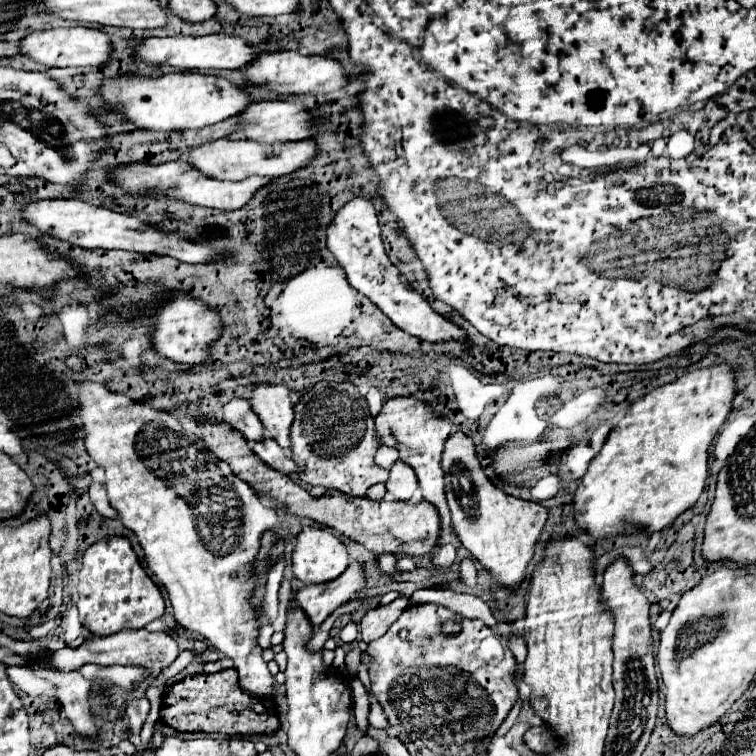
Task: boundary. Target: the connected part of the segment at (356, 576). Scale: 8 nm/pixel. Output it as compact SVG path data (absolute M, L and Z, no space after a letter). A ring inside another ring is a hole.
M351 564L347 572L325 584L311 584L295 592L293 606L297 604L313 626L319 626L335 608L345 604L357 590L365 586L363 568Z

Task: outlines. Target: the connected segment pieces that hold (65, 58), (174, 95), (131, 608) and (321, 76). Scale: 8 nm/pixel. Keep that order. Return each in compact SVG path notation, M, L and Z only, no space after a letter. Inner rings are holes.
M53 28L45 32L33 32L21 40L21 50L25 56L49 66L49 68L75 68L75 66L105 66L111 60L113 44L111 38L93 28Z
M165 74L159 78L141 78L141 76L121 76L105 78L101 84L101 96L111 104L113 112L123 114L129 122L137 124L141 130L185 130L185 128L205 128L227 120L231 116L243 114L253 96L243 88L231 84L219 76L205 74Z
M111 536L91 544L81 560L79 584L77 584L77 610L81 624L93 636L111 636L119 630L139 630L157 620L165 612L165 600L147 572L141 568L127 538Z
M263 52L263 54L259 54L259 58L255 62L251 62L247 68L243 68L243 72L253 84L265 84L267 88L271 88L273 92L279 92L279 94L317 96L317 94L341 90L349 80L349 74L337 60L331 60L327 56L303 56L299 52L273 52L273 54Z

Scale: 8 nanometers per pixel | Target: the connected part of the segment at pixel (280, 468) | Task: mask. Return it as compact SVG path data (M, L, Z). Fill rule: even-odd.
M271 438L263 440L263 442L251 442L249 448L273 470L277 472L297 472L299 466L295 466L295 462L289 456L283 456L283 448L279 448Z

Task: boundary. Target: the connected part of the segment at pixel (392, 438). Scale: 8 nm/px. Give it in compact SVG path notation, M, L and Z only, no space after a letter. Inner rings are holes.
M411 396L393 398L383 404L383 410L375 418L375 432L379 434L379 446L389 446L389 448L399 450L399 460L409 464L417 474L423 500L431 502L437 508L437 512L441 516L441 534L437 540L437 548L431 554L431 562L443 570L451 568L453 562L457 560L457 544L455 544L455 536L451 532L449 508L447 508L447 500L445 500L445 480L443 480L445 474L441 468L441 454L443 454L445 440L455 432L451 420L447 416L437 418L431 412L431 406L419 402Z

